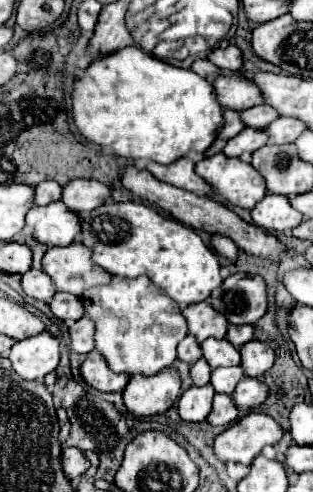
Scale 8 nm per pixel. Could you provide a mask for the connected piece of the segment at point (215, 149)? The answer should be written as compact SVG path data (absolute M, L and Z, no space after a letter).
M226 109L226 111L224 111L224 127L220 129L216 141L208 147L208 151L204 153L204 157L210 157L210 155L220 153L222 147L226 145L226 141L232 139L236 133L240 133L242 129L244 129L244 125L242 125L242 121L238 121L238 113L232 111L232 109Z

